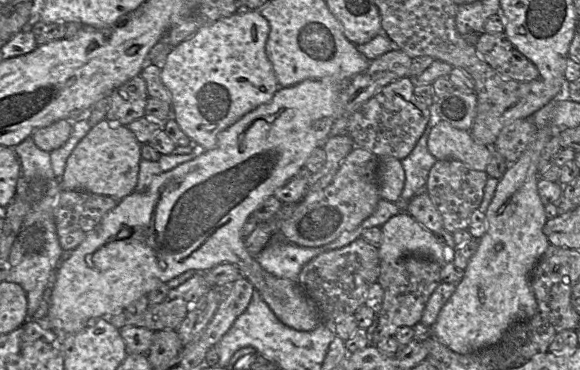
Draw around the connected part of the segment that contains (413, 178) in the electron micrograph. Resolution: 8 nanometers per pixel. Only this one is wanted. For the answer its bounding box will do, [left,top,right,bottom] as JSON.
[400,102,443,203]

